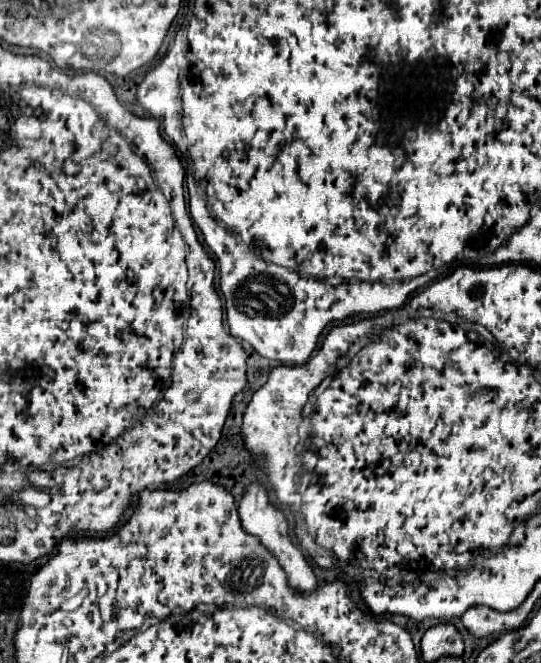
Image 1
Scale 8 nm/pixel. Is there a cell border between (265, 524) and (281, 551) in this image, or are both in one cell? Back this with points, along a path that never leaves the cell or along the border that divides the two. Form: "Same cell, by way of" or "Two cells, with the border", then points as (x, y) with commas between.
Same cell, by way of (273, 538)

